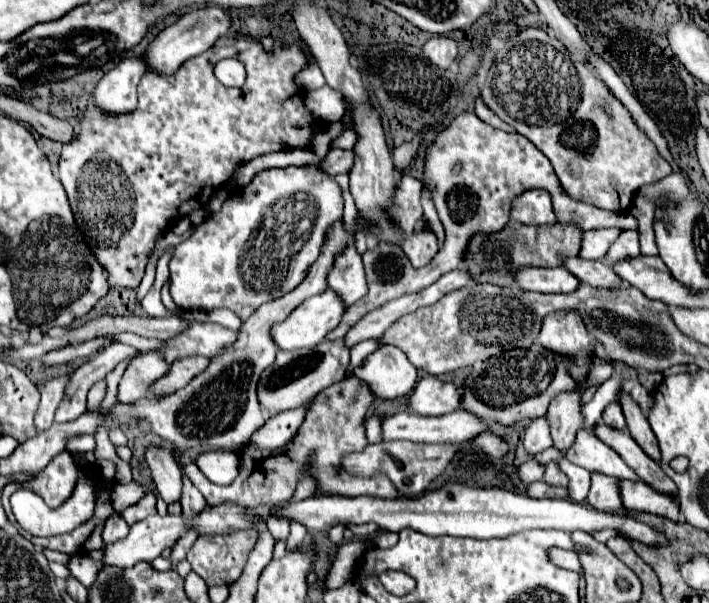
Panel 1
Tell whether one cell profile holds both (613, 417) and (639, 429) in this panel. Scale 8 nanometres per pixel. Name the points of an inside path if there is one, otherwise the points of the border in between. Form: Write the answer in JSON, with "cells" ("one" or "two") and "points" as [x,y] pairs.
{"cells":"two","points":[[619,403],[622,405],[624,418],[627,422],[627,431]]}

